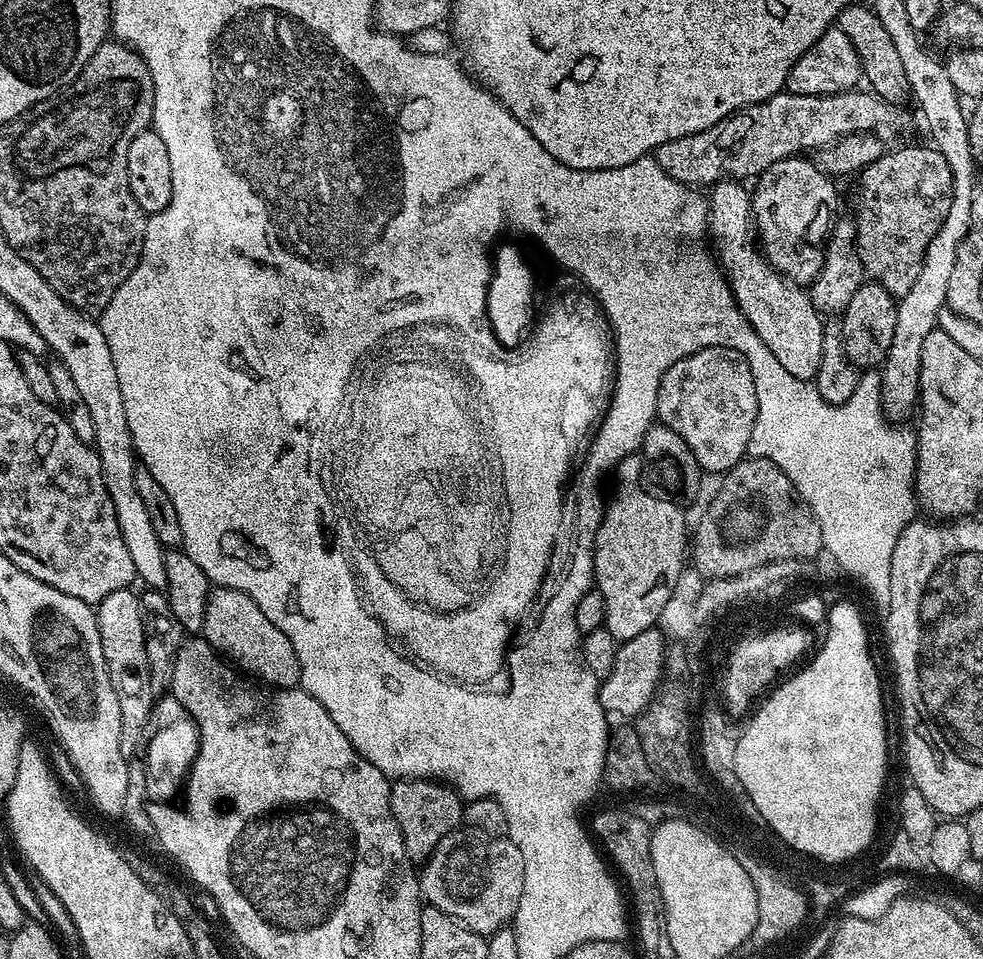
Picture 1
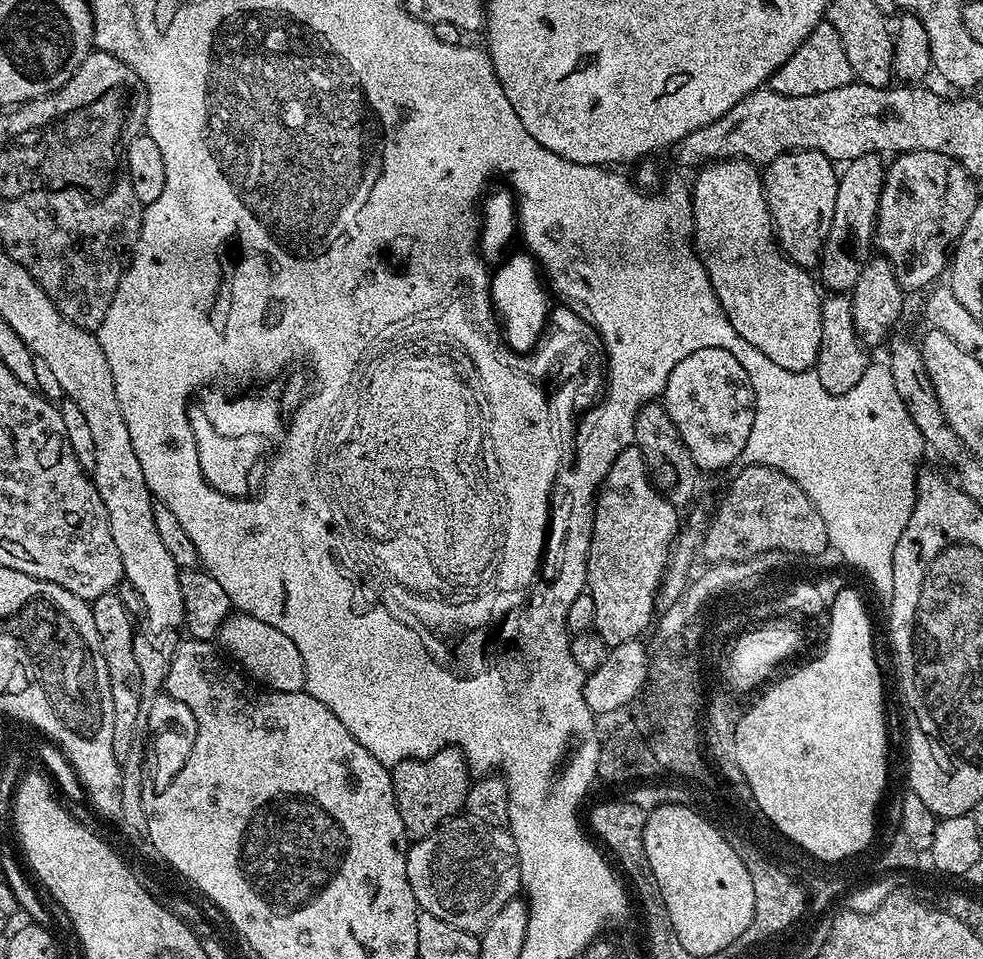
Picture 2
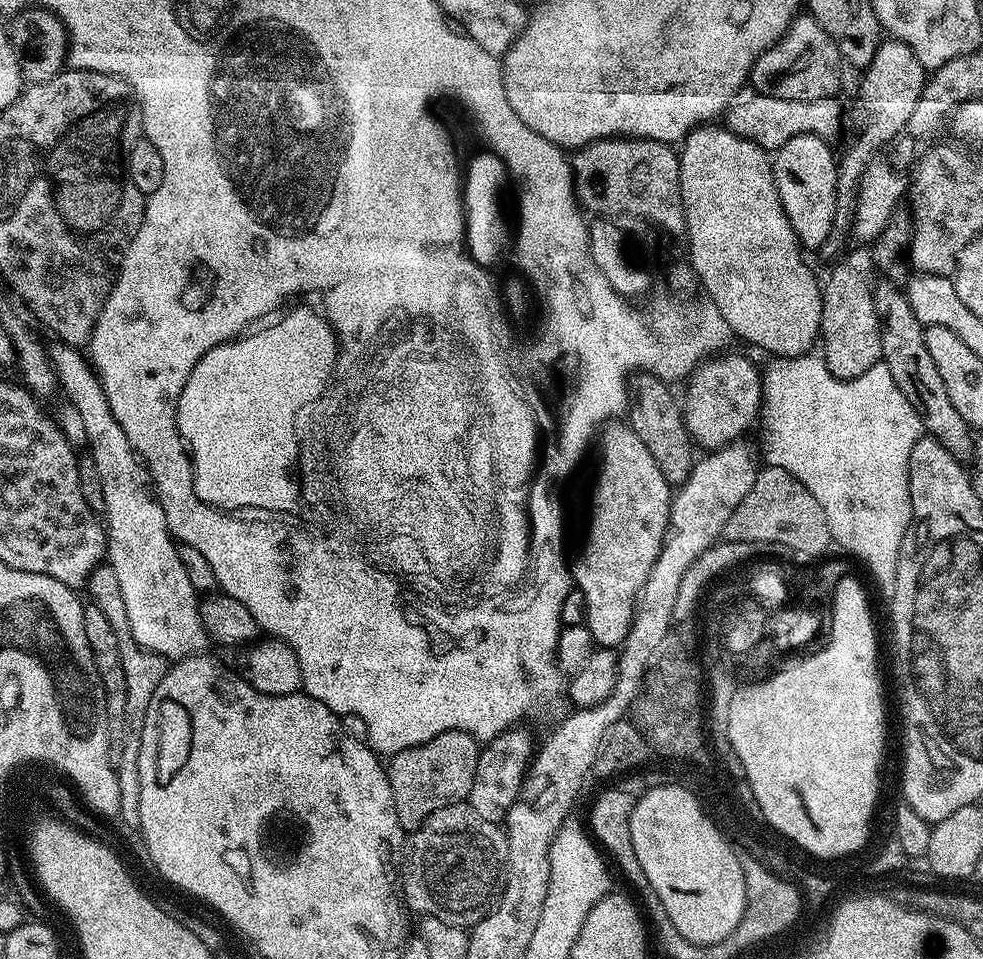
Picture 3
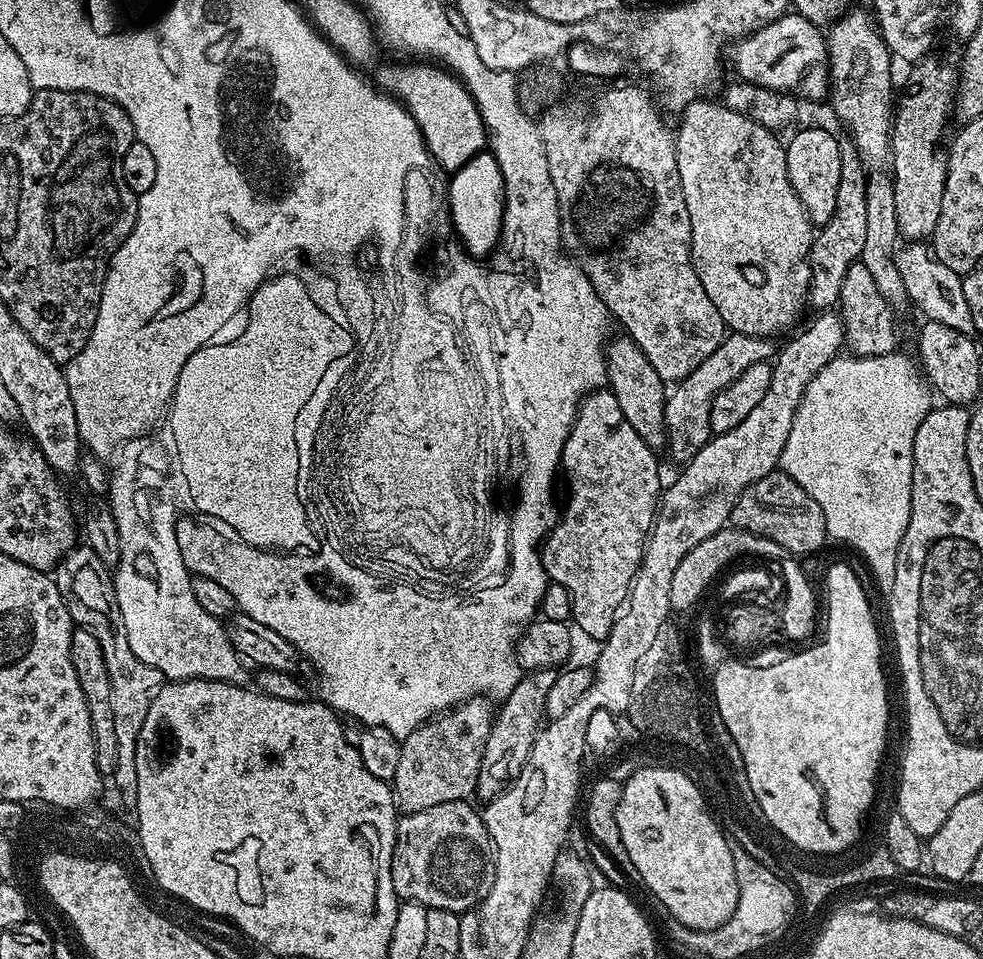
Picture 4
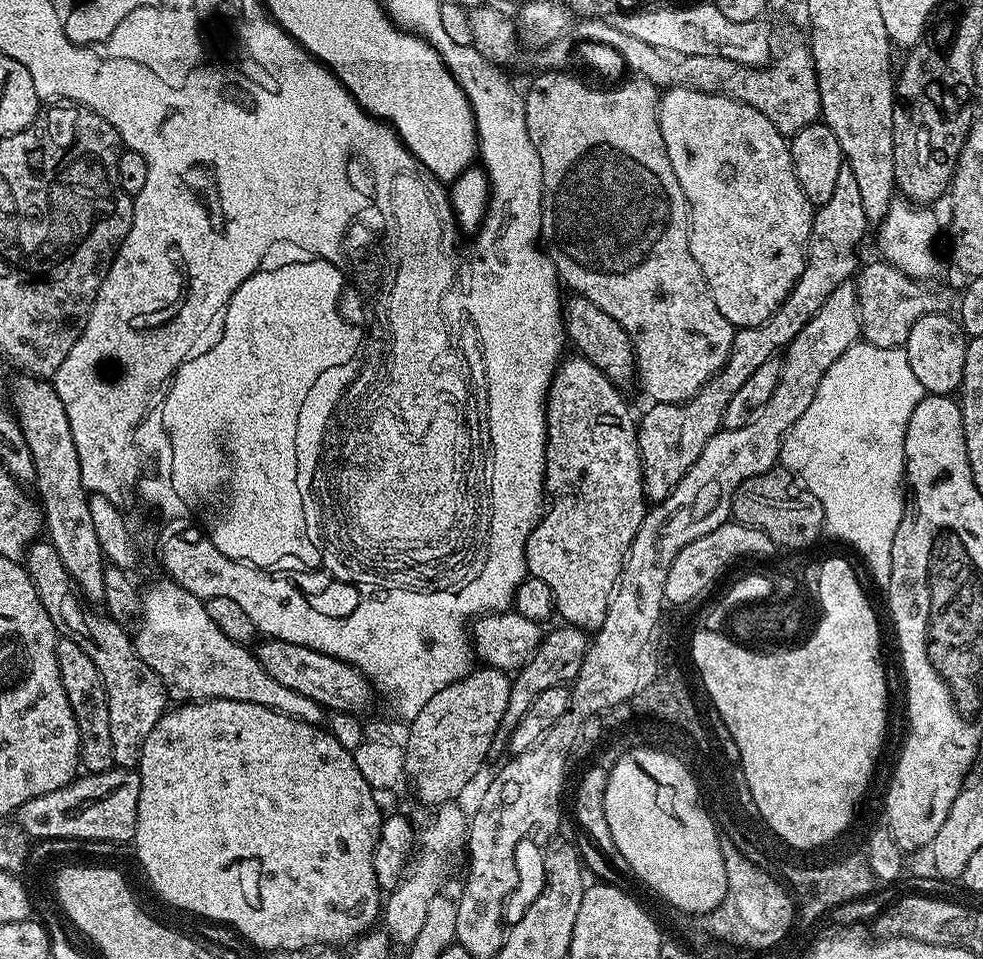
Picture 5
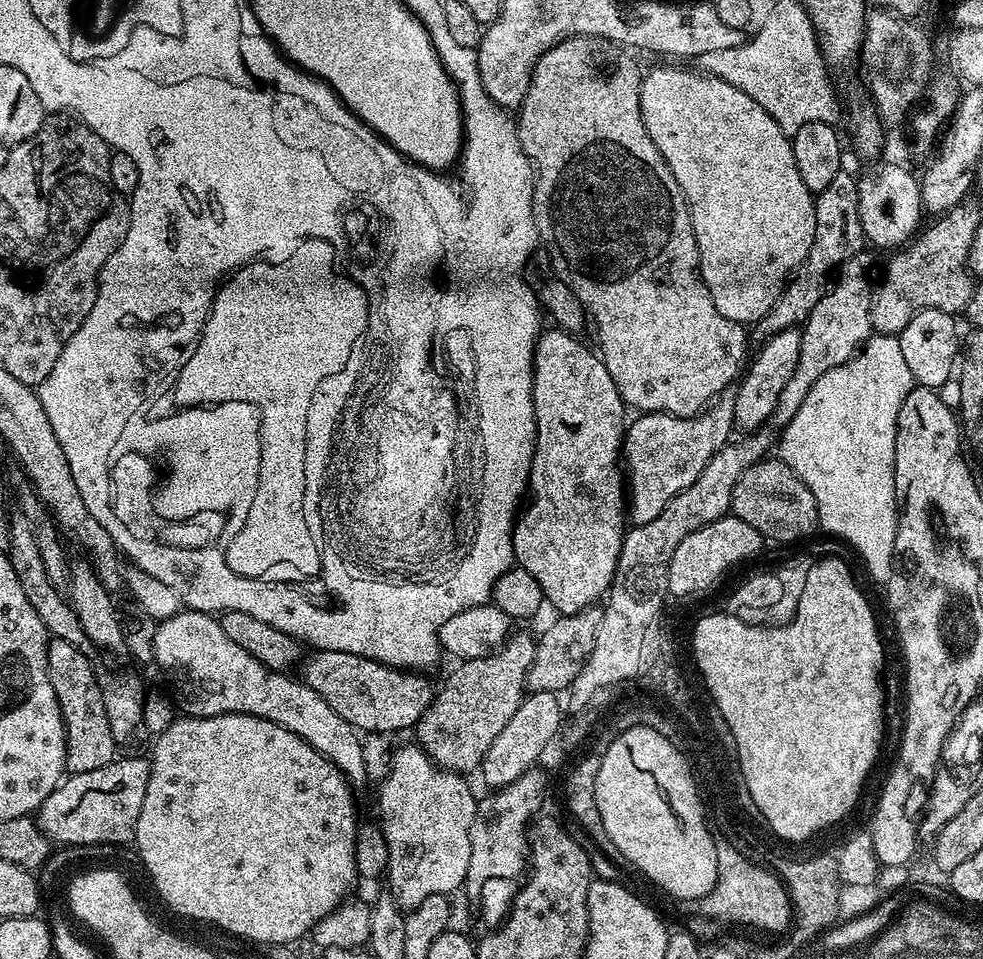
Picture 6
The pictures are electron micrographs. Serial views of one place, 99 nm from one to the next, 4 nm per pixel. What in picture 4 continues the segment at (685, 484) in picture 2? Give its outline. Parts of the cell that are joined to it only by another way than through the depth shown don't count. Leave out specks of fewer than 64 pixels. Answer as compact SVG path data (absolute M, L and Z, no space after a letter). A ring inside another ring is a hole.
M627 334L613 335L606 344L606 384L618 398L618 406L622 406L622 415L626 422L634 426L638 438L646 442L653 450L665 447L668 431L664 425L664 402L666 399L666 382L650 366L650 358L642 354L642 350Z

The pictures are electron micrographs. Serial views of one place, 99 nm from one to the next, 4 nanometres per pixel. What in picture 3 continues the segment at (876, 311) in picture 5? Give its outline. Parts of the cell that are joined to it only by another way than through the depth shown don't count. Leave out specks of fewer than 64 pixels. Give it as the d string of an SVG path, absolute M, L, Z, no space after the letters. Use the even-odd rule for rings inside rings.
M840 264L828 277L823 277L820 297L822 318L819 339L824 340L822 355L830 374L839 380L853 380L870 366L881 363L882 334L876 303L872 297L873 285L864 281L864 276L848 264Z

